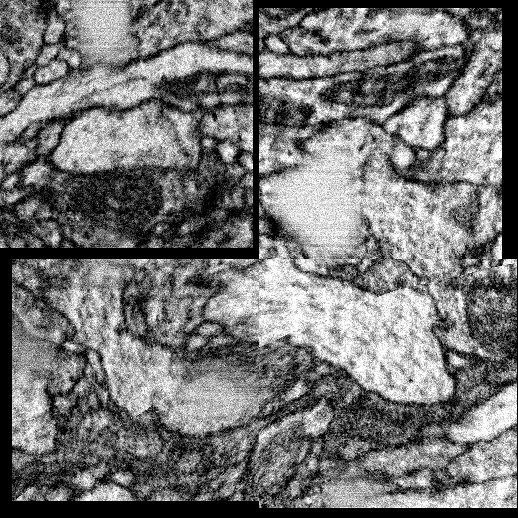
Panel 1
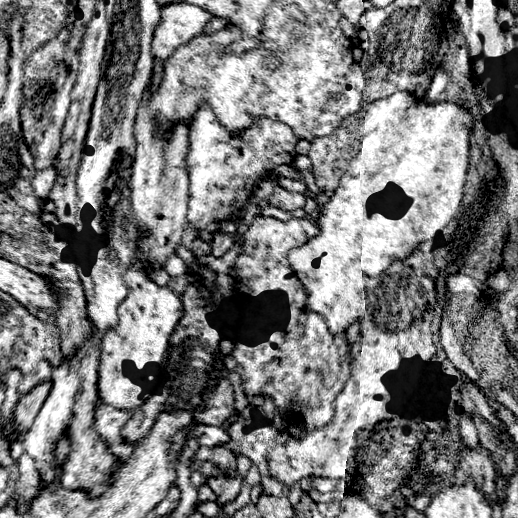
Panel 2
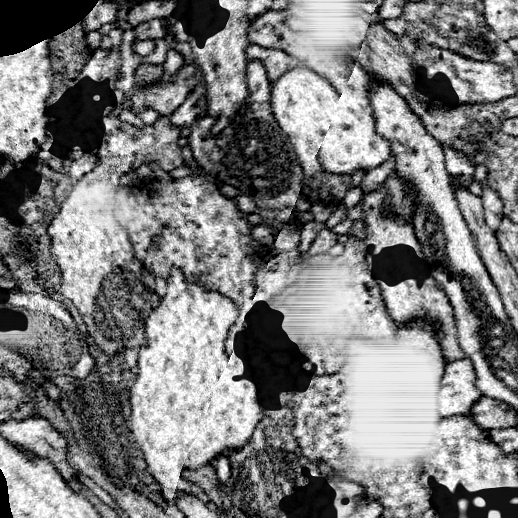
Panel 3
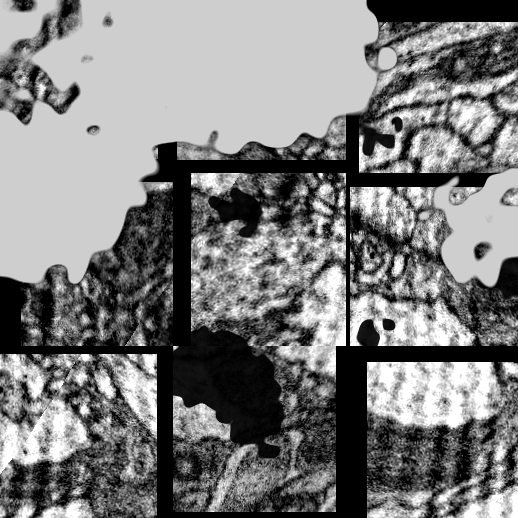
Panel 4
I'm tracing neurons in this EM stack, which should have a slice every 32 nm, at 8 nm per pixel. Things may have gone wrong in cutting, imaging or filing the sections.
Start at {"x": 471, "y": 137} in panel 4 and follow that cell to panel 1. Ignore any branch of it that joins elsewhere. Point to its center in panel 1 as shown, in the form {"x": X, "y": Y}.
{"x": 422, "y": 124}

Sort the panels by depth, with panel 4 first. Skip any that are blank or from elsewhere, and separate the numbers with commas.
4, 3, 2, 1

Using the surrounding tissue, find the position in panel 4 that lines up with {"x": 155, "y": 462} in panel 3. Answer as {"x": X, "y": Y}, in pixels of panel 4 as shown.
{"x": 448, "y": 414}

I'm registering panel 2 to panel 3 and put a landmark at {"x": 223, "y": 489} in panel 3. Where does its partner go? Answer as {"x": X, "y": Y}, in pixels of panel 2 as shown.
{"x": 453, "y": 64}

